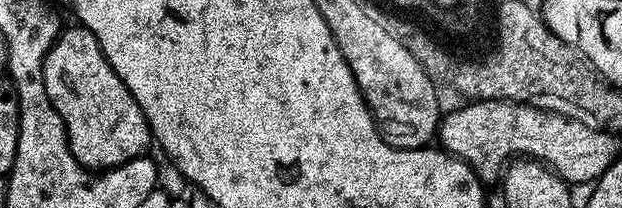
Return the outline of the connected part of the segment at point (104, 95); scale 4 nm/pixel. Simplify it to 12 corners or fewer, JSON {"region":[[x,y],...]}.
{"region":[[72,24],[43,60],[77,163],[142,157],[151,128],[93,31]]}

